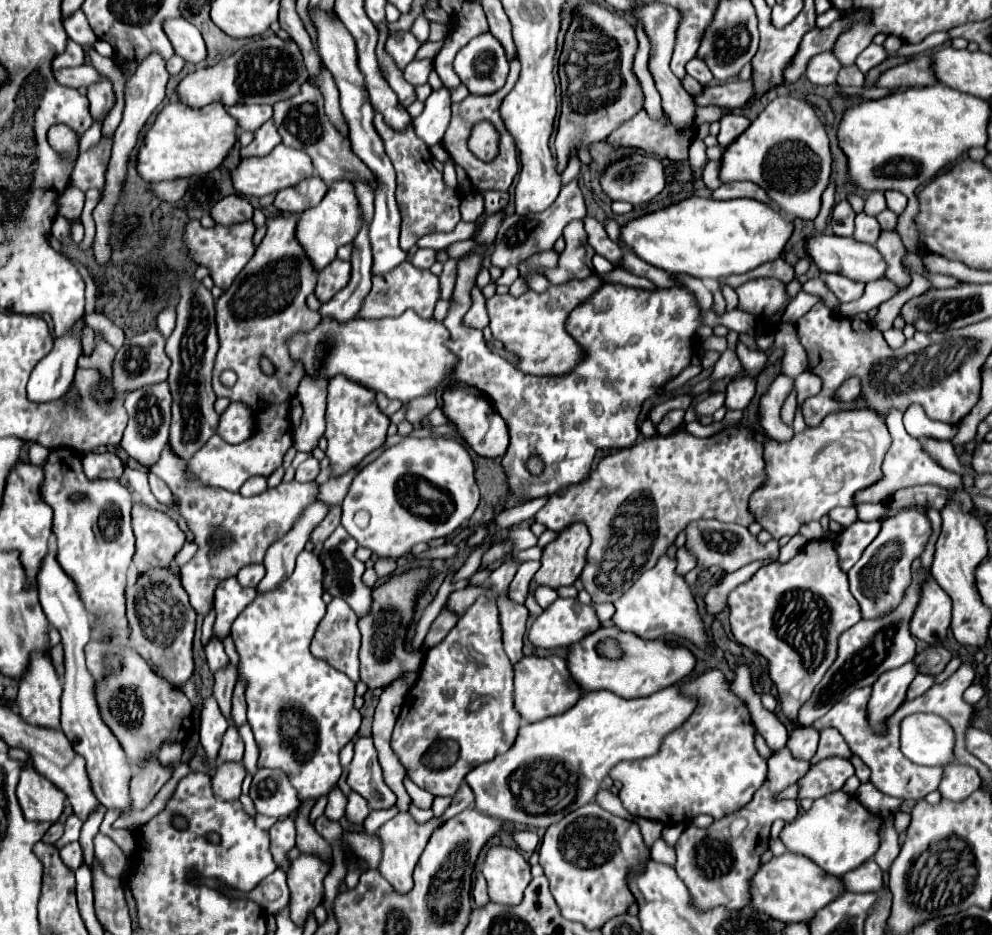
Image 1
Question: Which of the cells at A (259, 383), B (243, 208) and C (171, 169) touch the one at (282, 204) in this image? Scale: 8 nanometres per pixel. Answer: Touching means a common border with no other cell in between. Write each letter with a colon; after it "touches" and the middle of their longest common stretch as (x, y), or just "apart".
A: touches (288, 212)
B: apart
C: apart

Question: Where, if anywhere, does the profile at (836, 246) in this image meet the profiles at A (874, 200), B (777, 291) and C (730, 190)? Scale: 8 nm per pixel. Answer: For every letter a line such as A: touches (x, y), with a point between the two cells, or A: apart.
A: apart
B: apart
C: apart

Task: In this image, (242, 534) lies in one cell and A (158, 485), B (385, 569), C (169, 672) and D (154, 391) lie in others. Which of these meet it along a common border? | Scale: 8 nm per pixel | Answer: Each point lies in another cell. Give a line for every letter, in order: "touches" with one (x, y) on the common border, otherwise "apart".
A: touches (167, 487)
B: apart
C: touches (187, 595)
D: touches (159, 458)

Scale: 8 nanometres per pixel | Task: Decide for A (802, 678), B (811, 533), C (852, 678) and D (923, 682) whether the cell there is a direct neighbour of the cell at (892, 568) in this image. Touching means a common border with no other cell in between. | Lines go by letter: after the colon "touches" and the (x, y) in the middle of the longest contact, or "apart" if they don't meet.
A: touches (853, 595)
B: apart
C: touches (896, 605)
D: apart

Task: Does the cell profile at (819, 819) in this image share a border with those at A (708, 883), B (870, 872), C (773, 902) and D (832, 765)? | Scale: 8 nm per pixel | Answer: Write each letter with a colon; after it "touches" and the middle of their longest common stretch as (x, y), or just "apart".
A: touches (793, 818)
B: touches (856, 867)
C: touches (814, 864)
D: touches (827, 794)

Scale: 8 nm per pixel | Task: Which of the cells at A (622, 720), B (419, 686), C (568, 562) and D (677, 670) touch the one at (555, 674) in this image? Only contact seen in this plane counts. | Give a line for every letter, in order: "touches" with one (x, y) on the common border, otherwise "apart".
A: touches (556, 713)
B: touches (512, 695)
C: apart
D: touches (573, 678)

